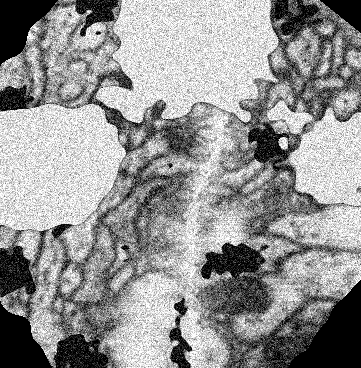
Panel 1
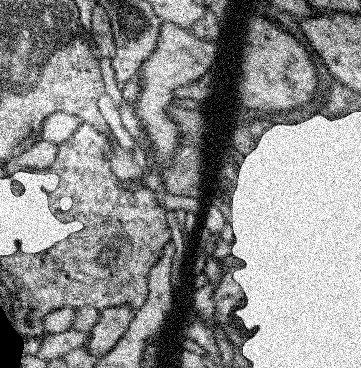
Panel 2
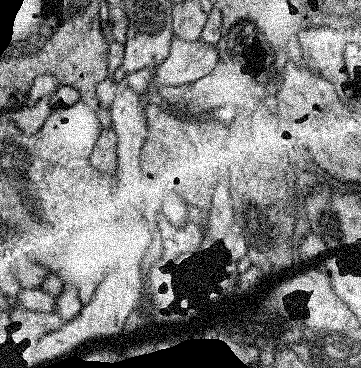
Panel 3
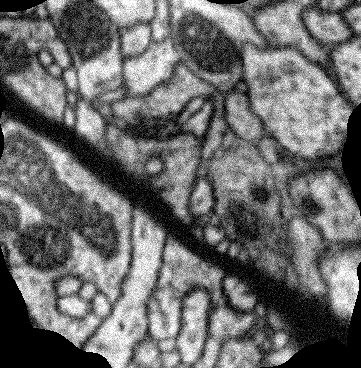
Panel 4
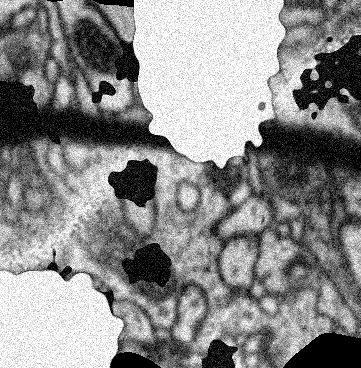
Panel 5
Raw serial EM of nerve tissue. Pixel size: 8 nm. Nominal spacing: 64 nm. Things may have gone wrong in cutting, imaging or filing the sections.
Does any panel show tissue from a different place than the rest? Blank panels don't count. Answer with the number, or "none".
none

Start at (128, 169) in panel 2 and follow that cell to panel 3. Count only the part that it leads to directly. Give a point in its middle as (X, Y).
(103, 158)

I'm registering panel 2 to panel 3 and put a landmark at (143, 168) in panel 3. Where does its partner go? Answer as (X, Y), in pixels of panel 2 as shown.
(168, 169)

